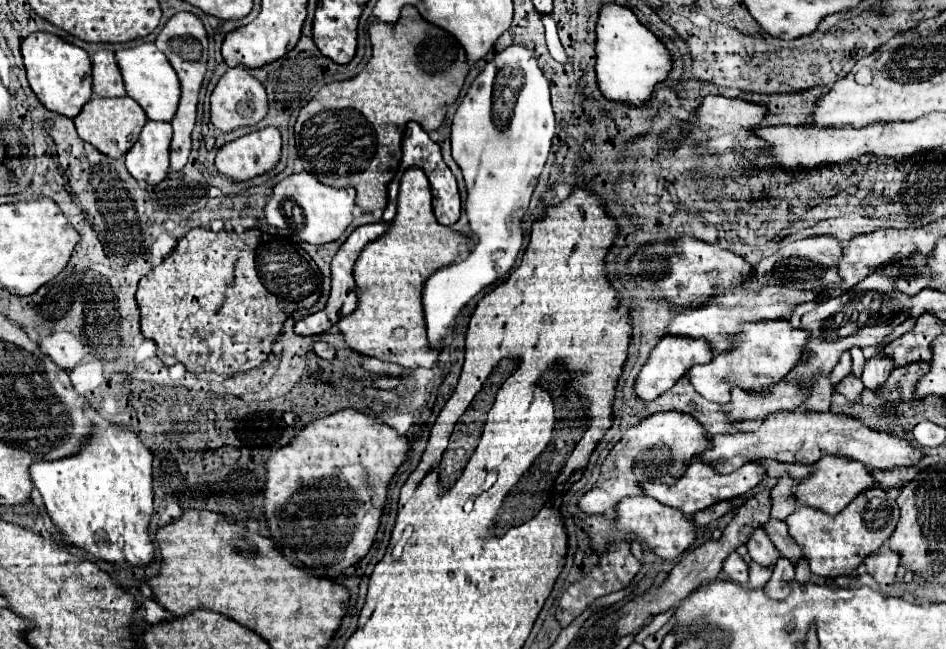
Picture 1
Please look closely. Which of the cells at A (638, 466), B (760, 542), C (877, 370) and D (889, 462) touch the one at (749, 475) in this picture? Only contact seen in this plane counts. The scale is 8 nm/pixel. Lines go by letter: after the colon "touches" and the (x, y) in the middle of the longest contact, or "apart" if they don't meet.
A: touches (667, 483)
B: apart
C: apart
D: touches (725, 473)

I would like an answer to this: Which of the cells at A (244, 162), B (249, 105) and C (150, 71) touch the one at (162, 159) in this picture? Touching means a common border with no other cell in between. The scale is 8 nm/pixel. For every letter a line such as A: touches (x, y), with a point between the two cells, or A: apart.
A: apart
B: apart
C: touches (159, 121)

